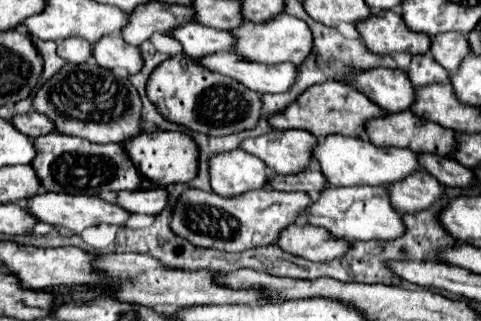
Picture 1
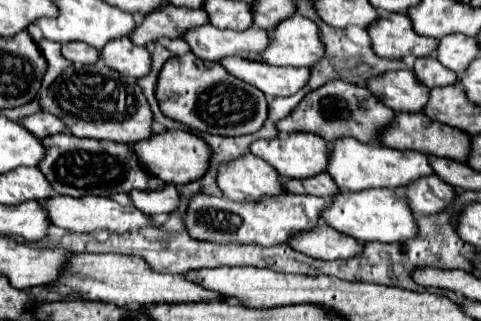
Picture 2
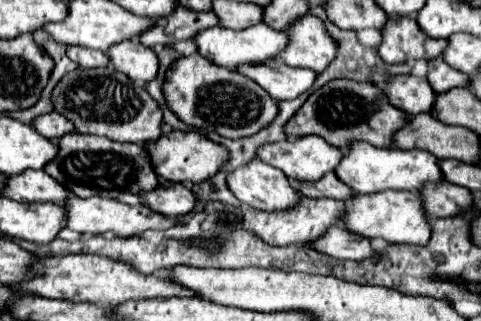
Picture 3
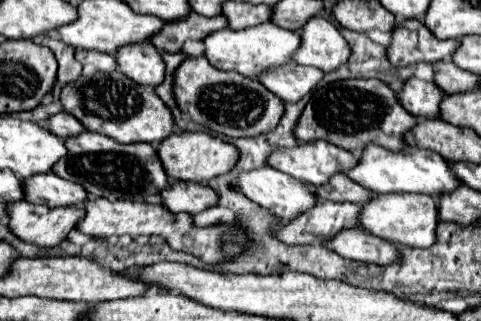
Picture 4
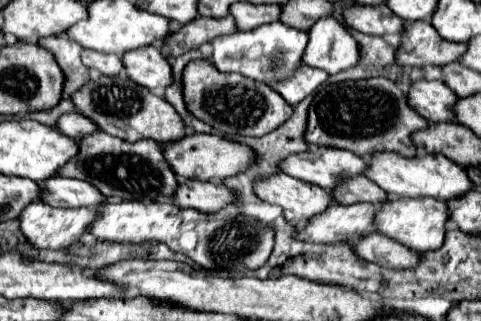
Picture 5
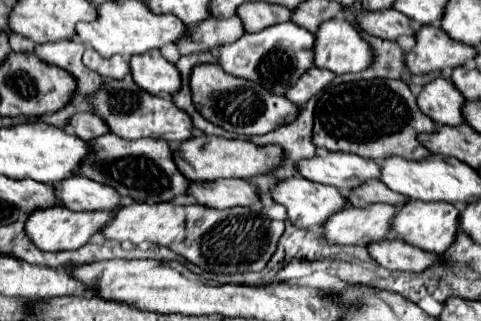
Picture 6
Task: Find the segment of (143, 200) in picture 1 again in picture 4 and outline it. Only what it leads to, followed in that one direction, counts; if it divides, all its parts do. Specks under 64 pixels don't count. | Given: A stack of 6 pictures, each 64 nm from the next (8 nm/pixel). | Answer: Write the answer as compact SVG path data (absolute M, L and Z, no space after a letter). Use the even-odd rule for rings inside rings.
M170 180L168 188L162 190L164 204L170 212L198 214L212 206L218 206L218 194L208 184Z

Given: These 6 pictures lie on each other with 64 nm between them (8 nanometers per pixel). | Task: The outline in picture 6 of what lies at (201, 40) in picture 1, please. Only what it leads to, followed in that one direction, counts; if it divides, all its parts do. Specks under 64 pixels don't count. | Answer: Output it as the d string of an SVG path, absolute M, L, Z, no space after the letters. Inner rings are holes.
M282 22L270 28L264 28L262 32L244 34L234 44L226 44L220 48L220 66L224 72L258 82L272 94L282 96L308 68L312 68L312 48L316 44L316 36L298 24Z

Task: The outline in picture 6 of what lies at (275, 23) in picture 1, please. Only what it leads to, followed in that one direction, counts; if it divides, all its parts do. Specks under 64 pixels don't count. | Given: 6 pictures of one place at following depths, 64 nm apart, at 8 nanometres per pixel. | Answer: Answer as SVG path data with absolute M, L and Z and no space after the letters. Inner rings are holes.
M334 18L318 28L314 66L334 74L348 74L366 70L372 60L372 46L348 20Z

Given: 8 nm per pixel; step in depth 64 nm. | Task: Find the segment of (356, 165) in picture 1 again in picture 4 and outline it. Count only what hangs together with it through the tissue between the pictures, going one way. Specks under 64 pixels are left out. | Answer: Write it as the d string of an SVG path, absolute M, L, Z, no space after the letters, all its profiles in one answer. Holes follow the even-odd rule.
M370 144L362 152L358 166L348 172L348 178L366 186L374 194L408 192L408 194L430 194L438 198L444 192L454 192L454 188L462 186L460 178L452 172L448 162L444 162L444 158L436 152L428 152L420 148L410 148L408 152L390 152L376 144Z

